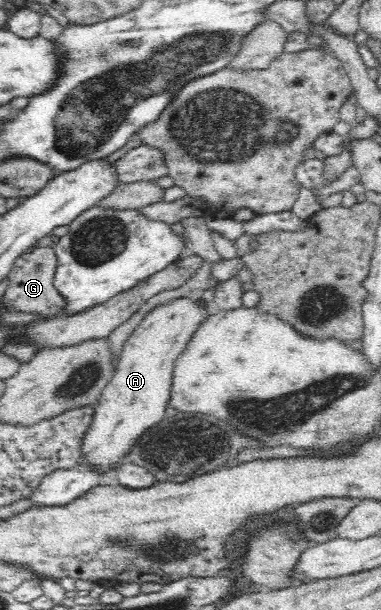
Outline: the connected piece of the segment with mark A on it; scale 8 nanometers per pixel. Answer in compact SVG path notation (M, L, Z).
M181 297L151 309L124 343L114 375L102 391L101 399L93 407L92 423L88 425L88 431L82 437L82 443L80 443L80 452L83 455L82 465L91 467L100 475L111 470L116 471L124 464L124 459L128 457L134 444L142 435L166 417L166 409L170 406L172 397L174 365L178 357L186 351L202 321L208 317L208 311L198 302L192 298Z

